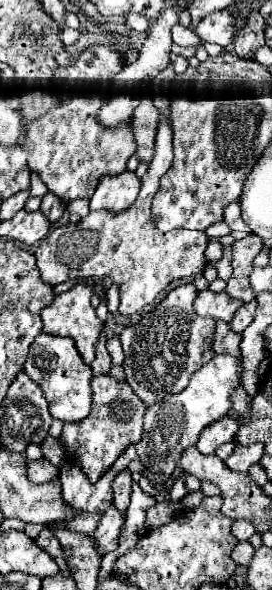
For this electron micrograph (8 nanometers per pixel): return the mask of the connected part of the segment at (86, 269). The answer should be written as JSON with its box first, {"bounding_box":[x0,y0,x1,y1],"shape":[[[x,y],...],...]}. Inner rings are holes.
{"bounding_box":[36,113,208,315],"shape":[[[160,113],[158,135],[156,135],[156,153],[148,163],[148,171],[142,177],[144,189],[138,199],[126,211],[90,211],[78,223],[66,223],[52,233],[48,233],[36,247],[36,265],[46,283],[58,285],[68,279],[86,279],[86,277],[106,277],[110,275],[114,283],[120,285],[120,313],[132,315],[140,313],[156,295],[176,279],[192,277],[204,271],[206,257],[204,249],[208,237],[202,231],[174,229],[162,233],[150,217],[152,197],[158,191],[160,177],[172,165],[172,127],[168,115]]]}

